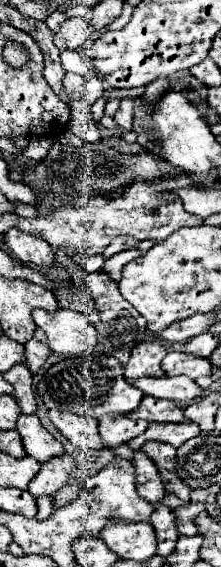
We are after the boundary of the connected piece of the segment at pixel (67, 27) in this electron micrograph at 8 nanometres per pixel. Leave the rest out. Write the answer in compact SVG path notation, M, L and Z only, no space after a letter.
M74 17L74 19L66 19L60 25L58 33L54 35L54 43L58 49L78 49L92 35L94 35L92 25L82 17Z

